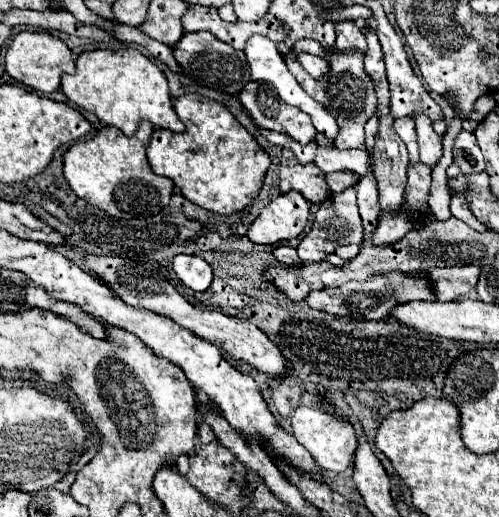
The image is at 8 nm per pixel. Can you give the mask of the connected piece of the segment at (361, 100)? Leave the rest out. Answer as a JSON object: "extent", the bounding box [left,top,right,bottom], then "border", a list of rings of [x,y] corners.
{"extent":[284,41,376,149],"border":[[[296,41],[294,49],[292,51],[304,51],[304,53],[310,53],[310,55],[324,55],[328,57],[330,61],[330,71],[320,79],[316,81],[314,77],[310,77],[302,65],[296,61],[294,53],[290,53],[288,57],[284,57],[290,73],[296,77],[296,81],[300,83],[300,87],[310,95],[314,97],[318,103],[326,105],[326,109],[336,117],[338,121],[338,127],[340,127],[340,133],[334,141],[334,145],[338,149],[364,149],[364,125],[366,121],[374,115],[376,111],[376,93],[374,93],[374,85],[372,85],[372,79],[364,73],[364,55],[362,53],[340,53],[340,51],[334,51],[334,53],[324,53],[324,49],[320,49],[320,45],[316,45],[316,41]]]}

